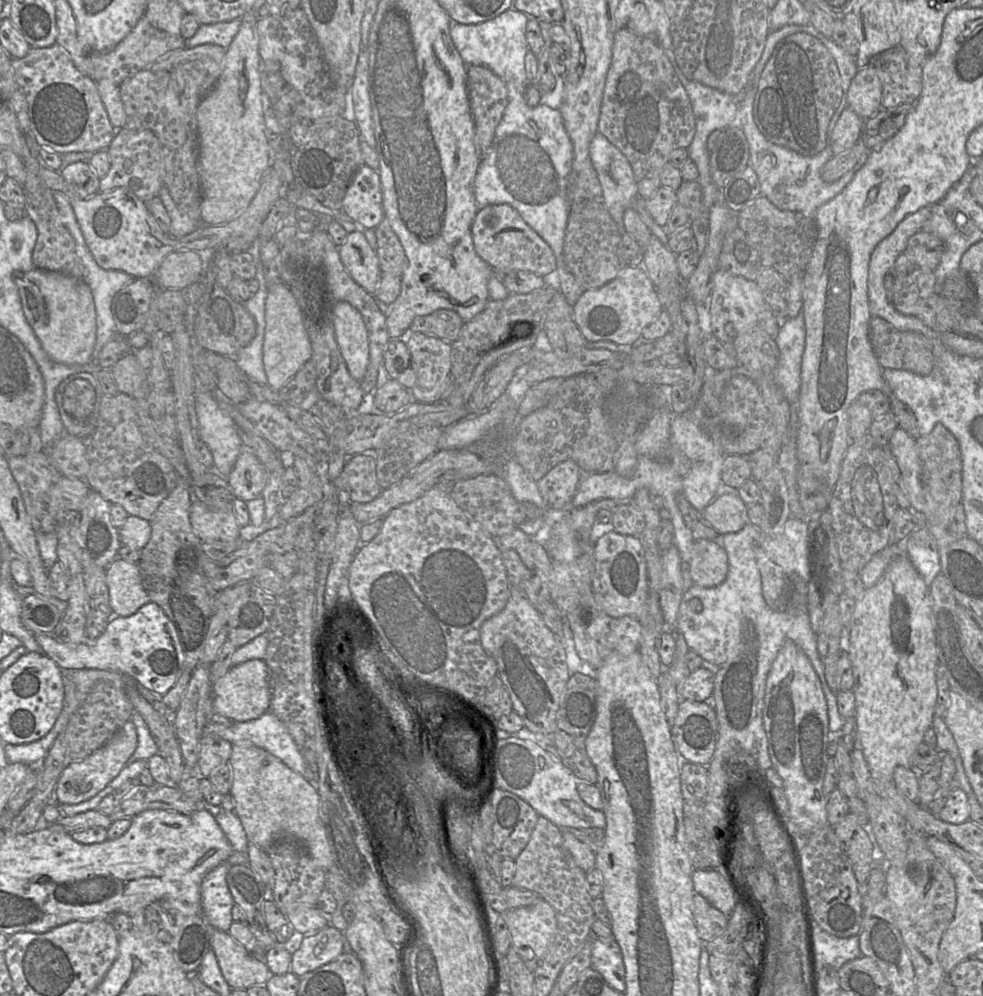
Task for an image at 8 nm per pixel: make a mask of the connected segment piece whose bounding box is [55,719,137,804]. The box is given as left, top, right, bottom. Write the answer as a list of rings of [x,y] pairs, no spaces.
[[[129,719],[113,737],[87,758],[69,763],[61,772],[55,786],[57,804],[77,804],[86,801],[104,789],[126,766],[137,747],[135,725]]]

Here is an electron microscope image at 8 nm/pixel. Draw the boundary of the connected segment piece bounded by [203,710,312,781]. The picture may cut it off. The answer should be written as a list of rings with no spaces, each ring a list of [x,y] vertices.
[[[269,710],[256,719],[244,722],[232,721],[230,725],[210,722],[205,726],[203,735],[216,735],[231,742],[233,745],[239,741],[249,741],[280,759],[291,770],[300,774],[308,781],[312,781],[312,771],[307,765],[304,756],[299,751],[293,737],[288,731],[288,728]]]

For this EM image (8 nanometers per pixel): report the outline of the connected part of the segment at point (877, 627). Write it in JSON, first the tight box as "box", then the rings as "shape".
{"box":[840,555,939,785],"shape":[[[901,555],[896,557],[891,562],[880,581],[873,587],[864,591],[863,595],[856,602],[854,612],[848,625],[848,632],[849,634],[847,634],[847,627],[843,627],[840,640],[840,649],[847,652],[853,669],[855,683],[852,692],[855,696],[854,722],[856,739],[861,745],[861,750],[868,764],[871,776],[873,777],[876,784],[881,785],[893,783],[893,774],[898,766],[910,767],[914,771],[921,773],[912,767],[912,757],[918,746],[923,743],[924,734],[931,727],[933,718],[935,716],[934,710],[938,695],[935,669],[939,661],[934,630],[933,607],[929,594],[929,586],[925,584],[923,578],[915,569],[908,556]]]}

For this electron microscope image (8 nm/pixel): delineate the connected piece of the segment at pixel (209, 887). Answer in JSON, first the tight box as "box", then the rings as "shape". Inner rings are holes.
{"box":[201,862,234,932],"shape":[[[229,862],[208,872],[201,883],[202,916],[213,928],[227,932],[231,924],[234,901],[226,882]]]}

